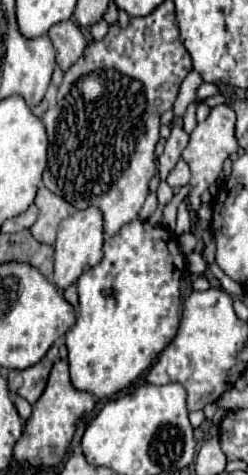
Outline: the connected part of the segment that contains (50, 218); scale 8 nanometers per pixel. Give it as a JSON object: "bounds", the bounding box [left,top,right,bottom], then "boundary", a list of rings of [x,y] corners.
{"bounds":[31,184,75,244],"boundary":[[[43,184],[39,186],[35,204],[39,208],[39,218],[31,226],[31,234],[35,236],[35,240],[39,240],[43,244],[55,244],[55,234],[57,234],[59,222],[63,218],[71,216],[71,212],[75,212],[75,208],[61,196],[47,190]]]}

